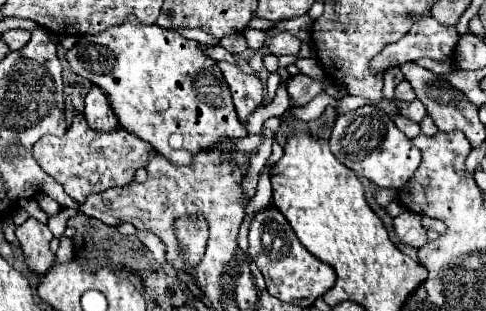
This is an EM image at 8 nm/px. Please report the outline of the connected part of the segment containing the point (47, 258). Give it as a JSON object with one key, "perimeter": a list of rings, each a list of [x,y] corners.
{"perimeter":[[[29,218],[25,224],[17,228],[17,240],[21,244],[25,262],[29,270],[37,276],[47,274],[47,270],[55,264],[55,254],[49,250],[51,238],[51,230],[35,218]]]}

